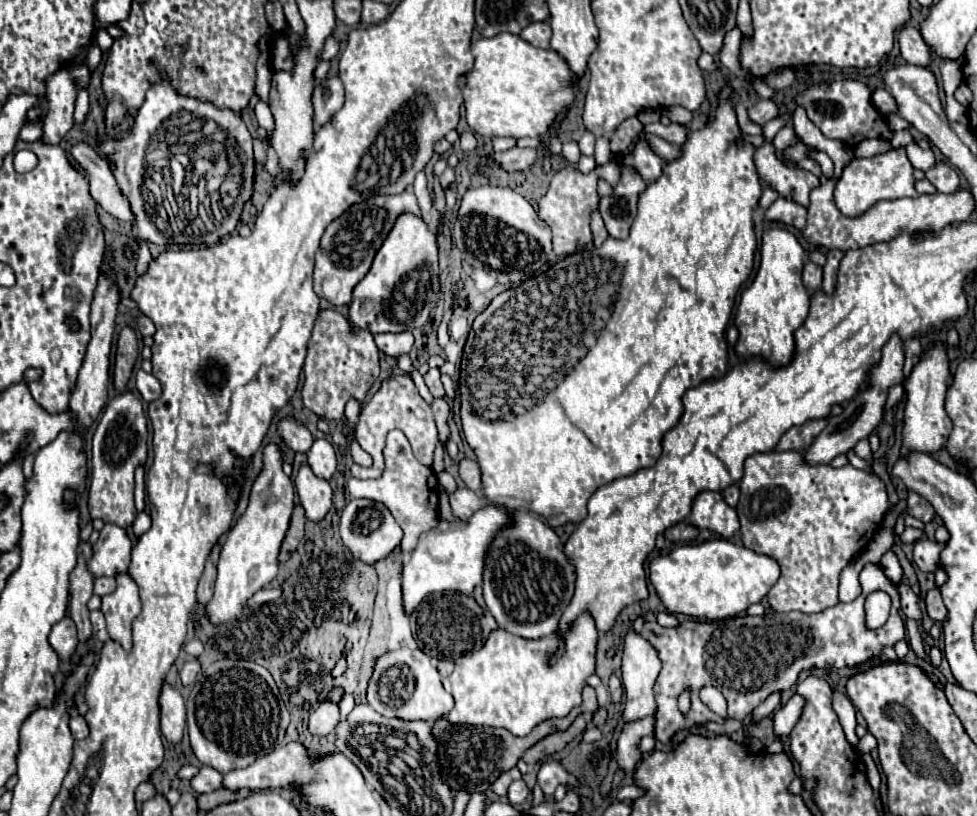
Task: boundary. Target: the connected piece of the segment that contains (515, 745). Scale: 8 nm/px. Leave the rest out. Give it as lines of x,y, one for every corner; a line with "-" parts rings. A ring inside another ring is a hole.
585,685
585,689
583,689
583,705
573,709
573,713
563,717
563,719
551,719
551,721
539,723
525,737
515,737
507,729
451,725
445,719
437,719
431,725
431,733
435,735
437,745
439,745
439,761
441,761
441,769
443,769
443,781
447,781
447,785
451,785
453,793
457,793
461,789
469,791
469,793
485,793
491,787
491,779
497,779
503,771
515,767
517,761
521,759
521,755
531,745
535,745
539,739
543,739
543,737
547,737
549,733
555,733
555,731
565,731
579,713
595,711
597,709
597,697
595,697
593,691
595,691
593,687

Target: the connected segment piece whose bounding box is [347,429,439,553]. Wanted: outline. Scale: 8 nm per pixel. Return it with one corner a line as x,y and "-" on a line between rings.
395,429
387,435
387,447
383,453
385,453
385,463
387,463
385,473
379,479
367,479
367,481
351,477
347,481
349,495
357,497
357,499
363,497
363,499
373,499
377,503
383,503
405,533
403,541
401,541
403,553
411,553
419,541
419,535
423,531
433,529
439,523
437,475
433,473
431,467
425,467
415,459
407,437
403,433
399,433
399,429

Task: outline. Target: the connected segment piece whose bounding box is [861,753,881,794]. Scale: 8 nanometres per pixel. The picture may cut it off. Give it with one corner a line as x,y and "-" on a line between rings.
865,753
861,755
863,762
865,763
865,768
867,771
867,780
873,788
875,794
878,793
879,786
881,783
881,776
876,764
870,753

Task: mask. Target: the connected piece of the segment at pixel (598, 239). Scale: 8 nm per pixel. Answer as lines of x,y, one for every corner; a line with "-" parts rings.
595,211
593,213
593,221
591,221
591,231
593,235
593,239
595,239
595,247
599,247
609,235
607,235
607,231
605,231
605,225
603,225
603,219
601,219
601,215

